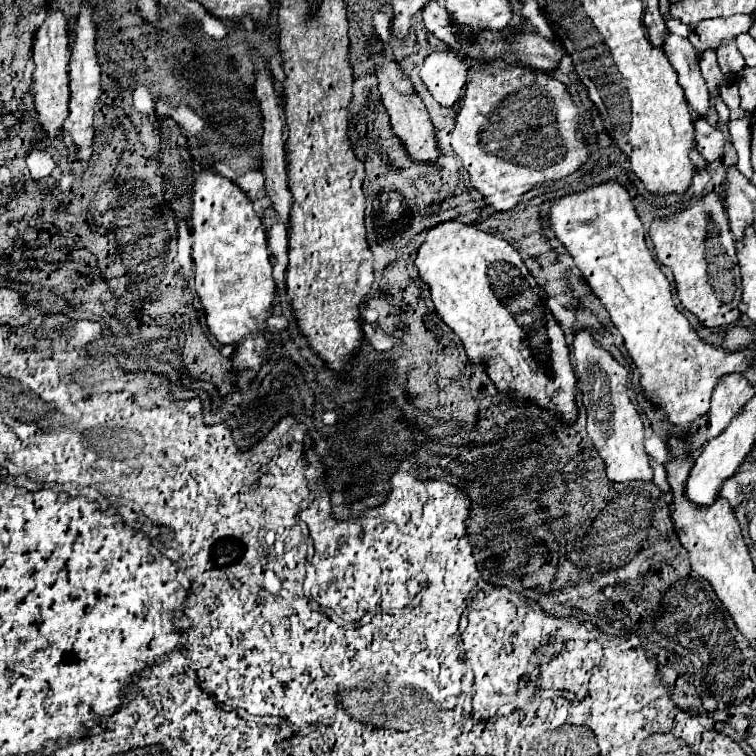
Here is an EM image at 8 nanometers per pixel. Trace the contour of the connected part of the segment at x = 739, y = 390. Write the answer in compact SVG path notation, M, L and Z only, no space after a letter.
M727 375L719 381L711 397L711 411L709 411L709 431L711 437L723 433L727 423L739 411L743 411L745 403L755 395L753 385L745 379L745 375Z

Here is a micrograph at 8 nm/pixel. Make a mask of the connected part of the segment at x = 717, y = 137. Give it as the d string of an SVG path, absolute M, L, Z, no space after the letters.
M697 119L695 121L695 135L697 135L697 151L701 155L705 155L707 163L713 163L717 159L721 159L723 155L723 145L725 145L725 135L723 131L715 129L713 125L707 123L707 119Z

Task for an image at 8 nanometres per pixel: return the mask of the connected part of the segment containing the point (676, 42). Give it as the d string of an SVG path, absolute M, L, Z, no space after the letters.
M673 33L665 37L665 55L669 57L669 63L679 75L679 85L685 91L685 97L689 101L689 107L697 117L707 117L711 109L711 95L707 89L705 79L699 71L699 57L695 53L695 47Z

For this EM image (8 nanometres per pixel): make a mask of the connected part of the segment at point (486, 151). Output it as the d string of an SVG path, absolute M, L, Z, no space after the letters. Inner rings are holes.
M481 59L481 65L471 67L469 71L467 89L463 101L459 103L455 129L451 133L451 149L455 151L455 155L459 155L463 167L469 171L473 189L477 189L483 195L485 203L497 213L511 211L521 203L523 193L575 173L589 159L585 135L579 131L579 109L573 103L567 85L539 69L487 59ZM521 77L523 85L515 89L515 81Z

